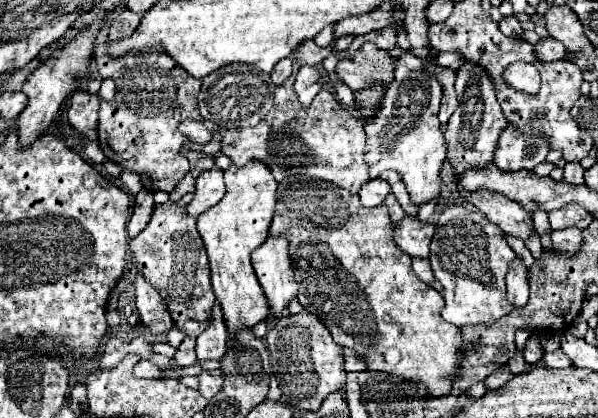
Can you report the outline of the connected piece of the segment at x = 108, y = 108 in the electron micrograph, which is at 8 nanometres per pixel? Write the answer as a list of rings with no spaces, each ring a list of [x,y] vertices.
[[[99,45],[95,47],[95,63],[101,79],[111,77],[117,85],[113,101],[101,101],[97,141],[105,157],[117,163],[121,169],[137,173],[147,191],[171,193],[187,175],[189,161],[179,153],[181,145],[189,145],[193,151],[201,151],[211,157],[221,151],[221,135],[217,125],[215,139],[209,143],[195,143],[179,131],[179,123],[185,119],[203,121],[197,109],[201,81],[193,79],[163,51],[131,51],[121,59],[111,59],[105,45]]]

